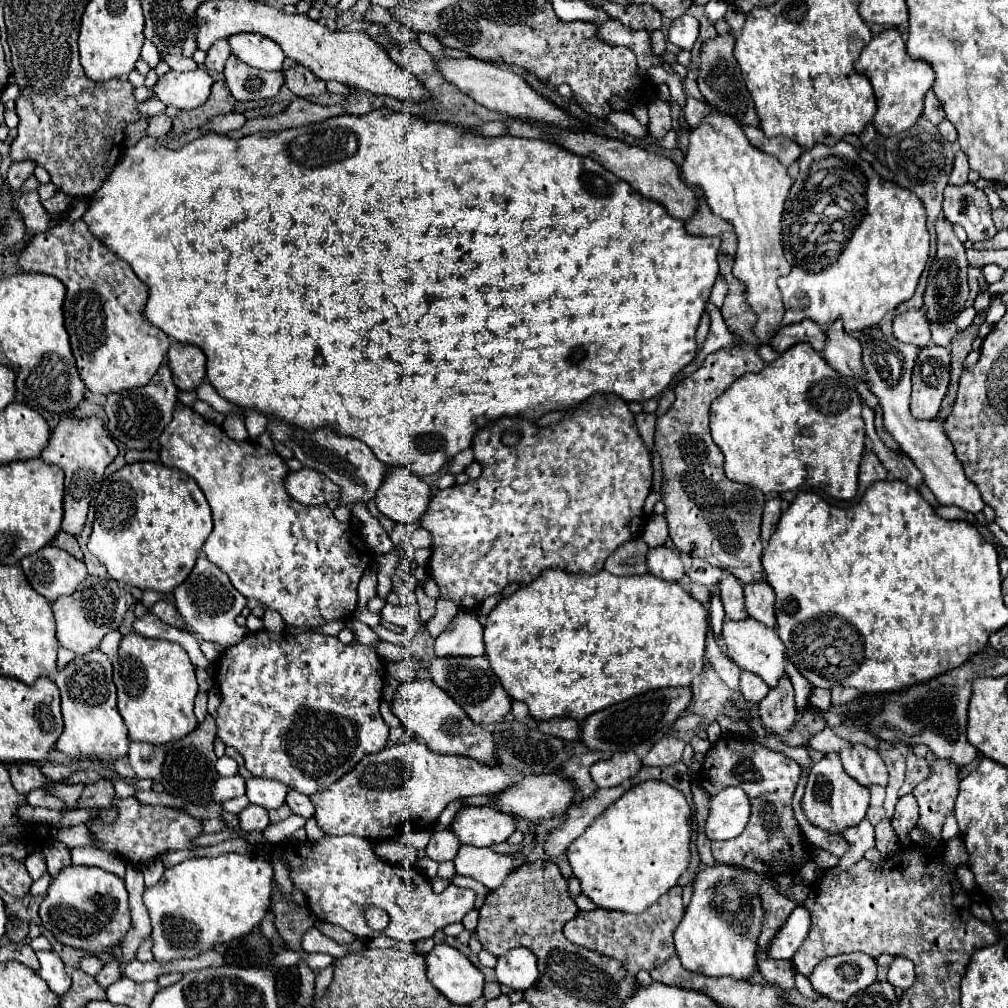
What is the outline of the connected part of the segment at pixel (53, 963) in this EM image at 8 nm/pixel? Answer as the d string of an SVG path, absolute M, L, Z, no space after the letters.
M55 950L49 952L37 952L39 958L39 976L49 984L49 990L55 992L57 996L63 996L71 988L71 978L67 976L63 962Z

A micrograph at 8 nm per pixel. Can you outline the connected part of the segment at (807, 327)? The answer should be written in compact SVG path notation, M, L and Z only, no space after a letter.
M803 320L797 324L789 324L785 328L781 328L773 338L771 338L771 348L777 354L783 354L787 348L799 344L799 342L807 342L811 344L815 350L823 350L825 346L825 334L819 328L819 324L815 324L813 320Z

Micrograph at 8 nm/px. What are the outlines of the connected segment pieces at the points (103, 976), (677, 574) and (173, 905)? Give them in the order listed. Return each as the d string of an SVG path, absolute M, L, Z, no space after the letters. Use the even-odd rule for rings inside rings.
M113 950L113 952L111 952L111 960L103 964L103 970L95 976L95 980L97 980L103 988L107 988L107 986L111 986L113 982L117 982L119 978L121 978L121 960L117 958L117 954L115 954L115 950Z
M667 546L651 548L647 554L647 566L649 566L649 572L661 580L677 582L685 576L679 552Z
M225 852L219 856L195 856L187 858L165 870L161 880L147 888L143 902L151 914L153 922L153 954L159 962L175 958L193 958L203 950L213 948L215 944L231 942L233 938L243 938L259 926L263 920L269 900L271 900L271 878L273 866L269 860L257 854L237 854Z

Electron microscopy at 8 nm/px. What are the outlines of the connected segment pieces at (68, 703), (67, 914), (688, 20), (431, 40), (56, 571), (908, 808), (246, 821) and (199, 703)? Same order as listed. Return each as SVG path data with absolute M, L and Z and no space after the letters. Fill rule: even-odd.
M99 648L91 650L89 654L75 656L63 670L53 674L53 682L61 690L61 712L65 720L65 728L55 744L55 750L63 752L67 758L85 756L117 762L127 756L129 736L117 710L117 694L111 674L111 660Z
M65 866L53 880L51 886L47 888L47 896L43 898L39 906L39 918L47 930L55 934L55 938L61 944L81 948L85 952L95 952L99 954L101 950L113 950L117 944L123 942L125 932L131 928L131 916L129 916L129 904L127 904L127 890L125 884L119 876L105 872L95 866Z
M683 14L681 18L677 18L677 20L671 22L671 28L669 28L667 38L675 46L679 46L683 50L691 50L697 34L699 34L699 22L693 16Z
M420 33L418 34L418 42L423 49L427 50L427 52L429 52L434 57L449 57L449 55L445 51L445 47L433 35L427 33Z
M53 544L23 558L21 568L29 584L49 602L55 602L63 594L73 594L87 576L87 568L81 560Z
M907 794L907 796L901 796L897 806L895 806L895 814L891 818L891 824L899 836L899 842L901 846L909 846L911 840L909 840L909 830L913 830L915 822L919 818L919 806L917 806L917 800L913 794Z
M249 804L241 814L241 828L251 832L251 830L265 830L269 826L269 814L265 808L257 806L257 804Z
M199 692L197 698L195 698L195 718L197 718L197 724L201 724L207 716L207 694L205 692Z

